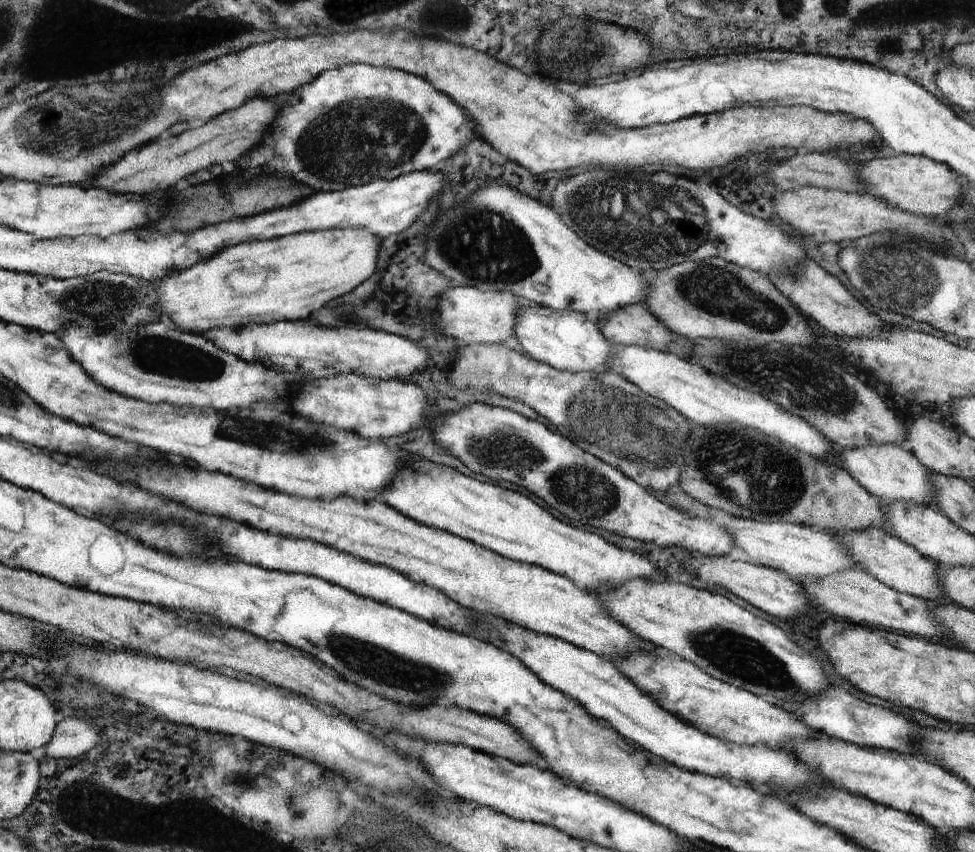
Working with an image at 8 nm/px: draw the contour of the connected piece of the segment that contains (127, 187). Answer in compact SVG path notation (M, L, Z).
M276 98L249 99L241 107L232 112L226 112L226 116L218 116L218 120L210 120L210 124L204 124L196 130L186 130L180 136L170 136L162 140L162 146L160 146L160 140L156 140L154 144L148 143L144 147L130 151L114 165L101 169L101 172L88 185L113 193L148 197L152 196L150 192L158 190L160 174L162 174L162 190L168 190L184 176L209 168L208 166L212 164L234 167L269 133L272 124L276 122L277 110L281 102L282 100Z

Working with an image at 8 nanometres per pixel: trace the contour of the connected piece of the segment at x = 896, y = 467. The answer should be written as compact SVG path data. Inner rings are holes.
M886 443L846 449L842 464L862 488L884 502L904 501L935 507L930 471L905 446Z

